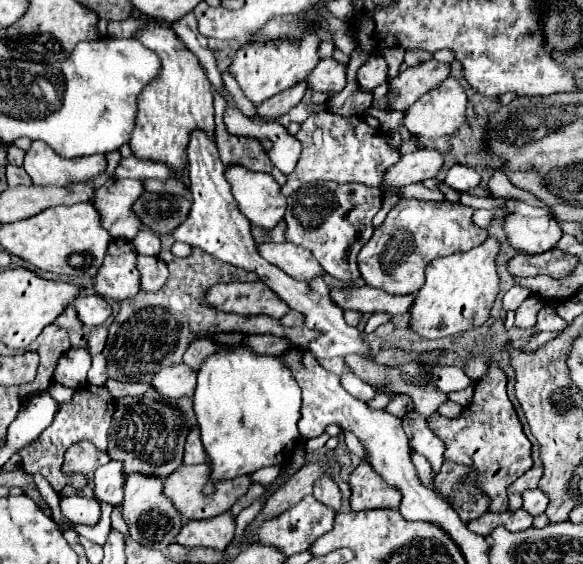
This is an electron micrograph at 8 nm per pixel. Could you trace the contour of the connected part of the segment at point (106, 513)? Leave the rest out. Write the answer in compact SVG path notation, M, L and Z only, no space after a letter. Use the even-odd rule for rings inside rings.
M103 503L101 505L101 519L94 526L87 526L72 523L73 530L79 535L88 540L103 546L107 540L108 532L111 528L111 513L113 505L110 503Z

